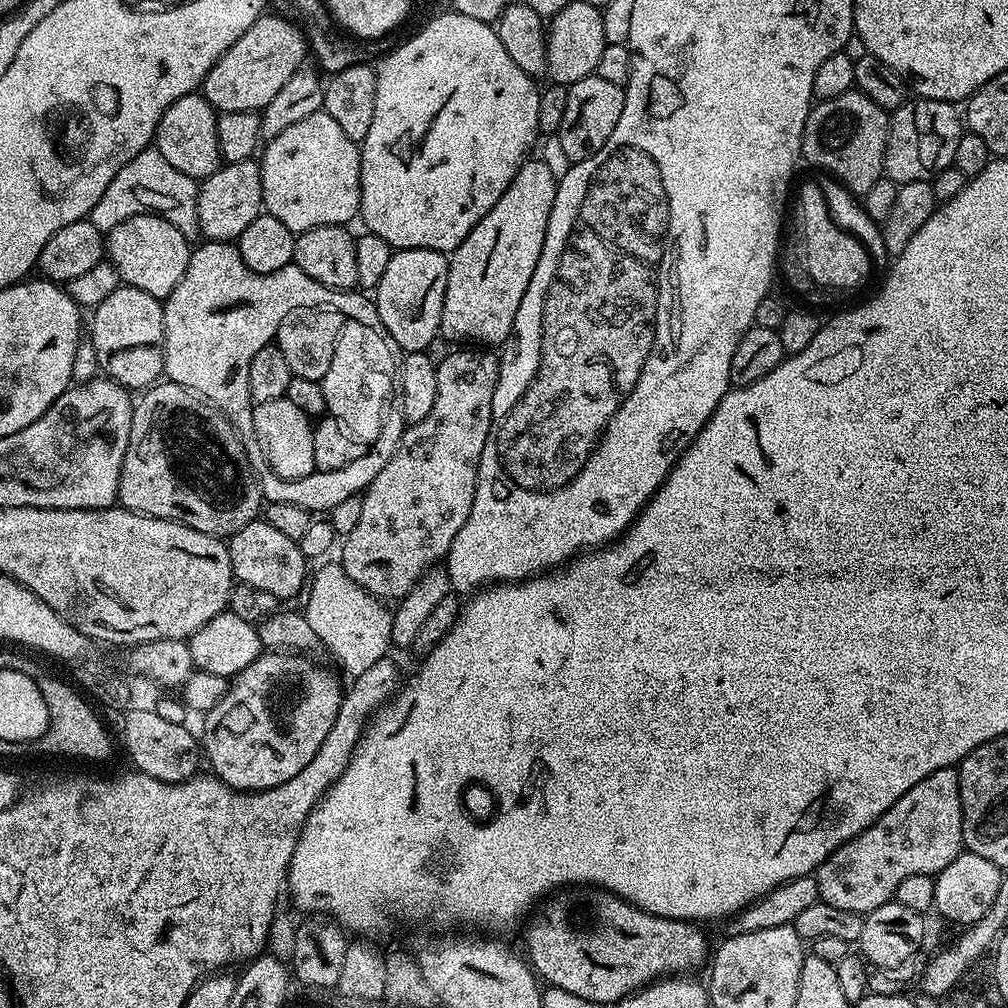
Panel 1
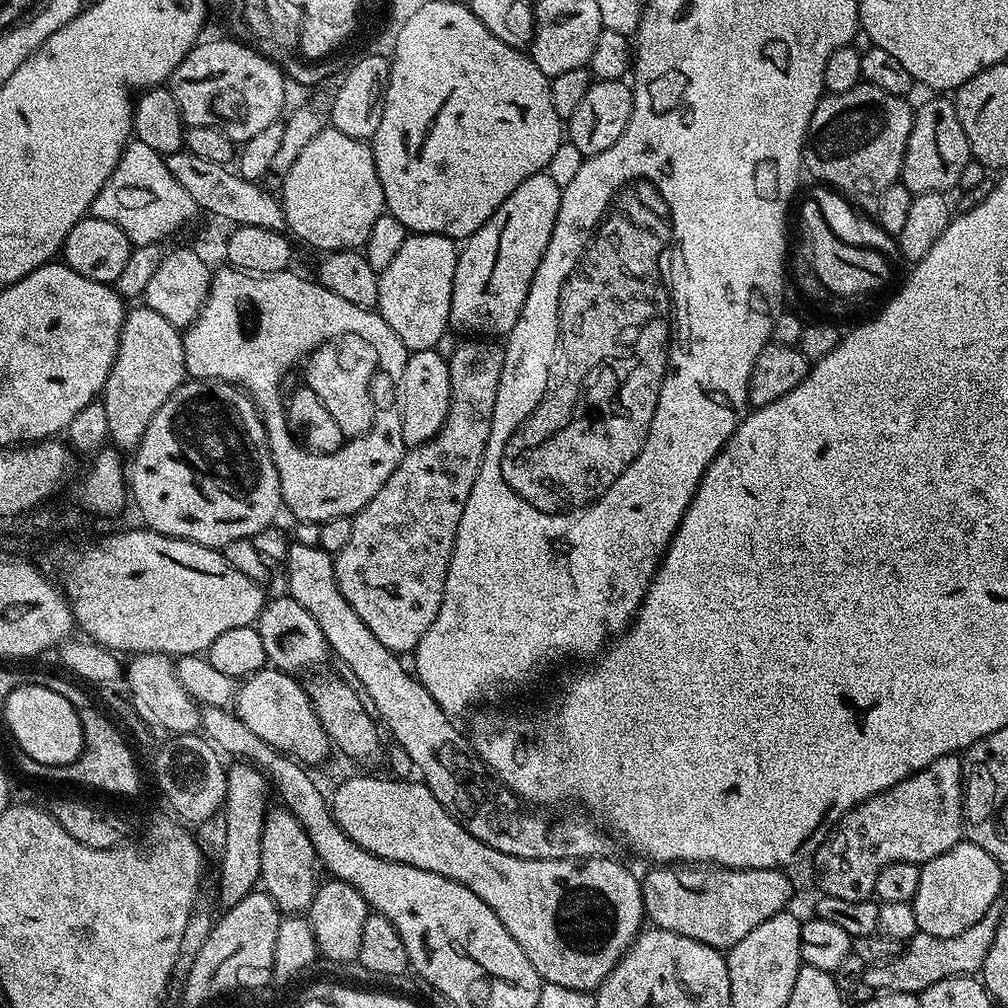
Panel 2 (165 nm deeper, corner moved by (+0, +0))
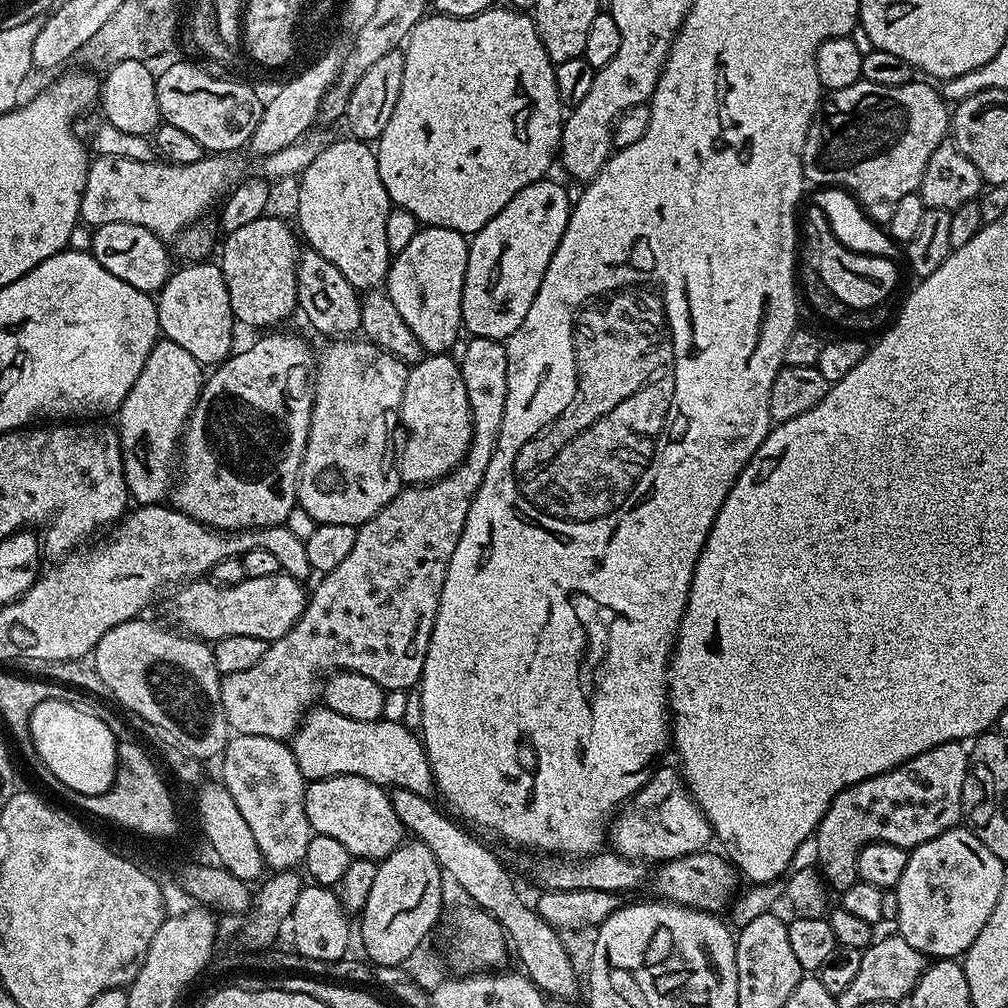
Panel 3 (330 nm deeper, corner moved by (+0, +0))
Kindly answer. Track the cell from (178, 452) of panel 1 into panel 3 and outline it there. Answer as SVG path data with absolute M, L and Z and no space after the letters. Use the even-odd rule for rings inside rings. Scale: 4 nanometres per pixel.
M276 330L271 334L264 334L261 340L256 340L245 352L237 351L227 360L215 365L216 372L205 379L200 387L196 404L192 408L192 415L184 425L182 433L182 460L184 456L184 473L179 473L178 483L171 489L170 500L175 508L194 518L198 522L207 524L210 528L221 530L239 530L242 528L275 528L283 525L290 514L290 510L297 507L296 487L304 468L304 451L312 425L312 409L314 407L314 348L307 344L300 336L287 336L286 333Z

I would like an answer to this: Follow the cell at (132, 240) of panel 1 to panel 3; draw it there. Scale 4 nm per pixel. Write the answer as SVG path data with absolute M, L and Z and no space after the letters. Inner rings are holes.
M188 262L177 267L160 287L155 302L163 339L178 342L182 350L194 354L200 365L215 366L233 355L234 317L219 263Z

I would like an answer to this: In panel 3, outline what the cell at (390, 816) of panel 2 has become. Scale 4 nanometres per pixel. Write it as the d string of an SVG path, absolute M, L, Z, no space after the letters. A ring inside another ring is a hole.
M331 776L325 780L314 780L305 790L305 812L311 831L318 835L329 835L349 851L352 858L379 862L386 859L400 844L405 843L406 829L394 814L388 792L381 785L370 782L361 776Z

